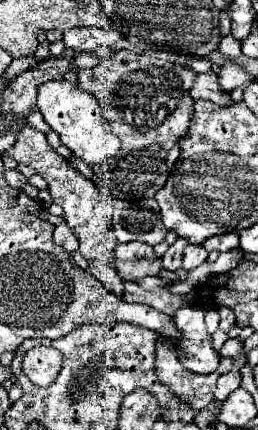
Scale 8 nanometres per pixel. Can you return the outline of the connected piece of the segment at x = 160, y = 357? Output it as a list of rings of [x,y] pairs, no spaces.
[[[157,342],[157,358],[155,358],[155,374],[159,382],[169,386],[169,390],[175,394],[175,398],[195,410],[199,414],[207,404],[211,404],[215,398],[217,379],[221,370],[209,375],[193,374],[187,372],[179,362],[177,348],[169,350],[163,342]]]

